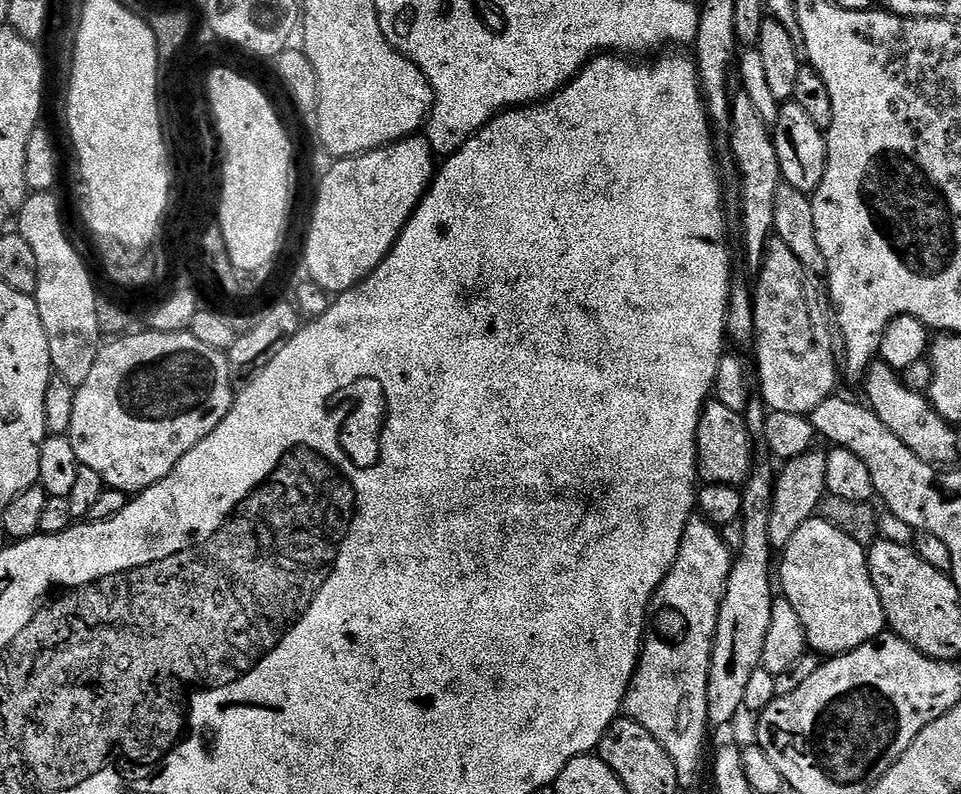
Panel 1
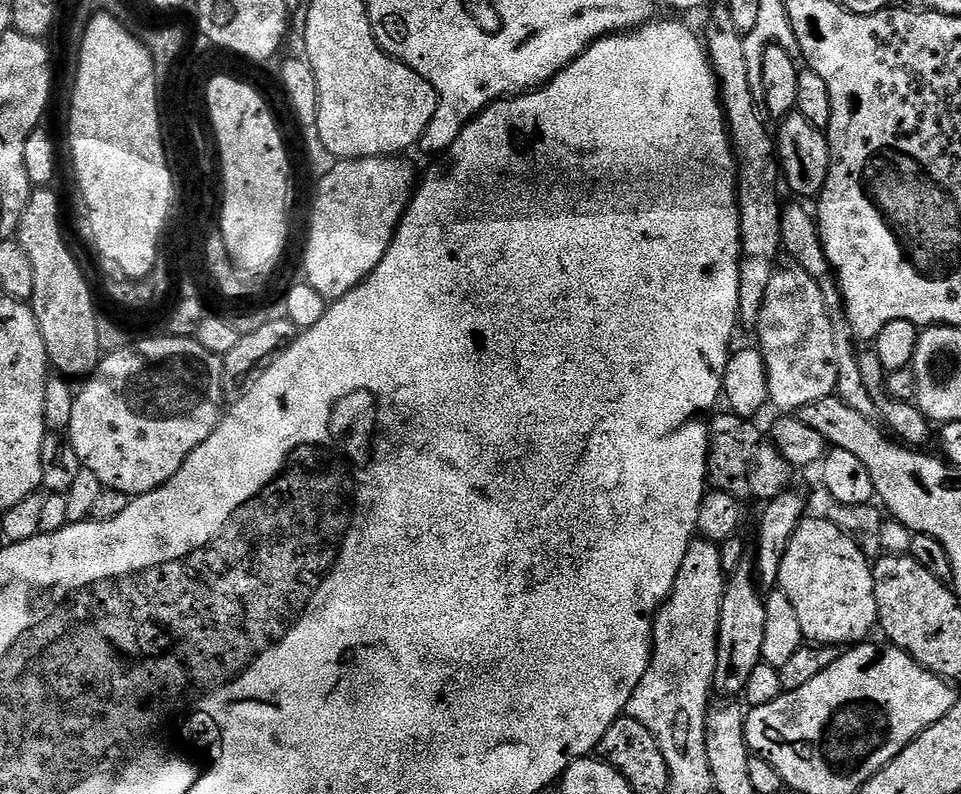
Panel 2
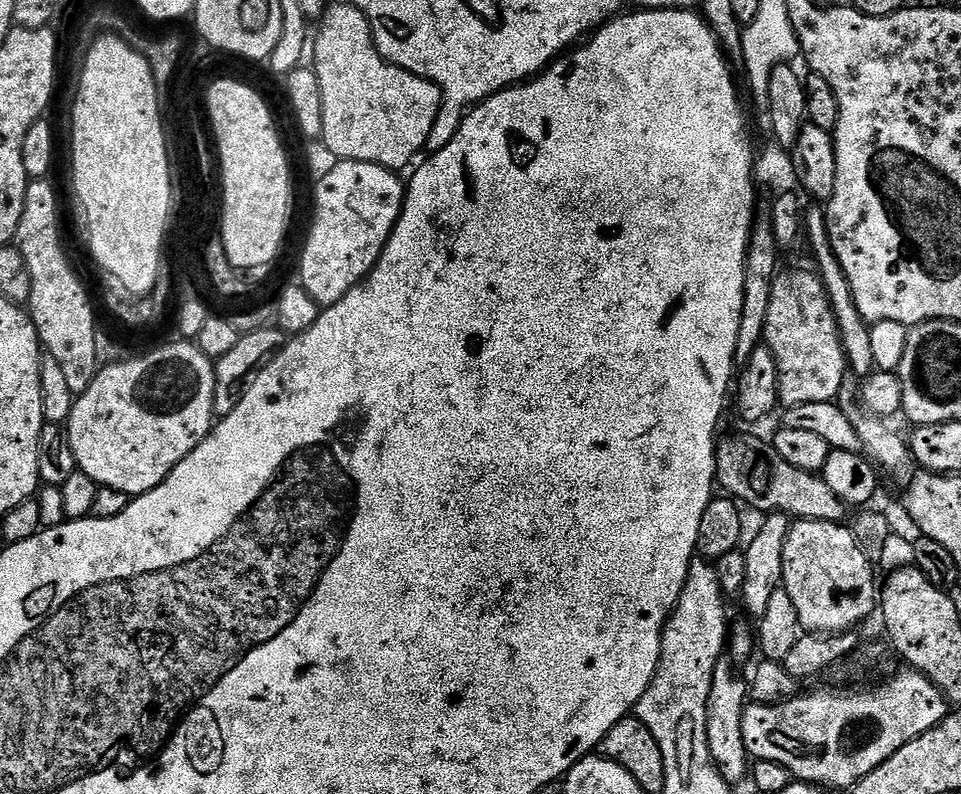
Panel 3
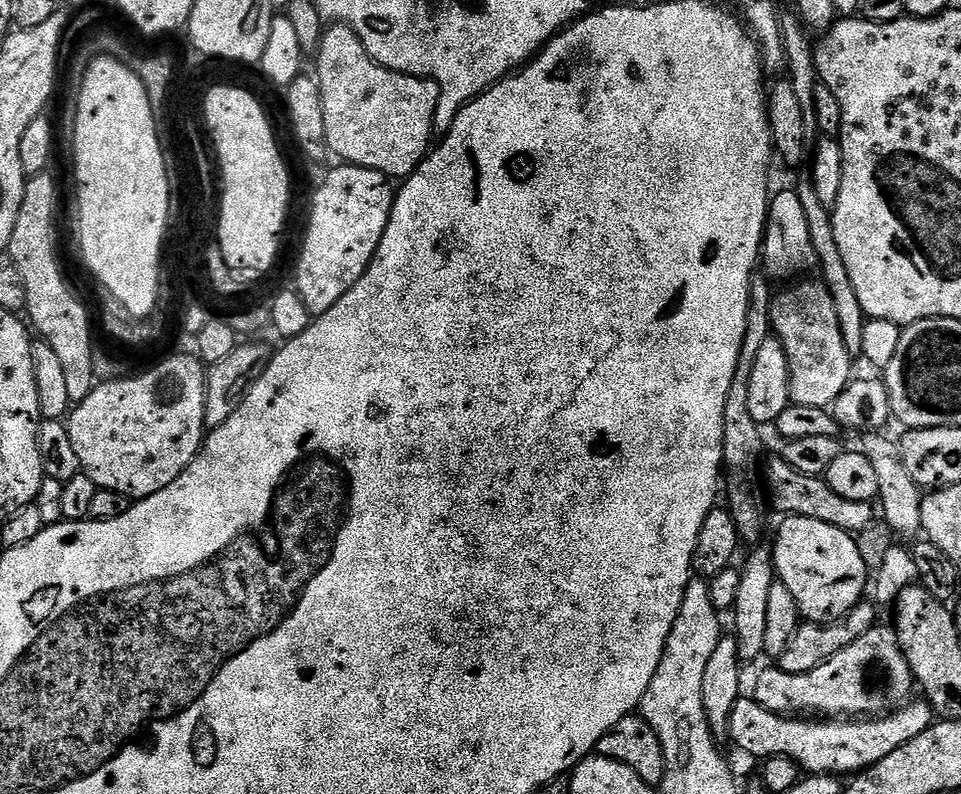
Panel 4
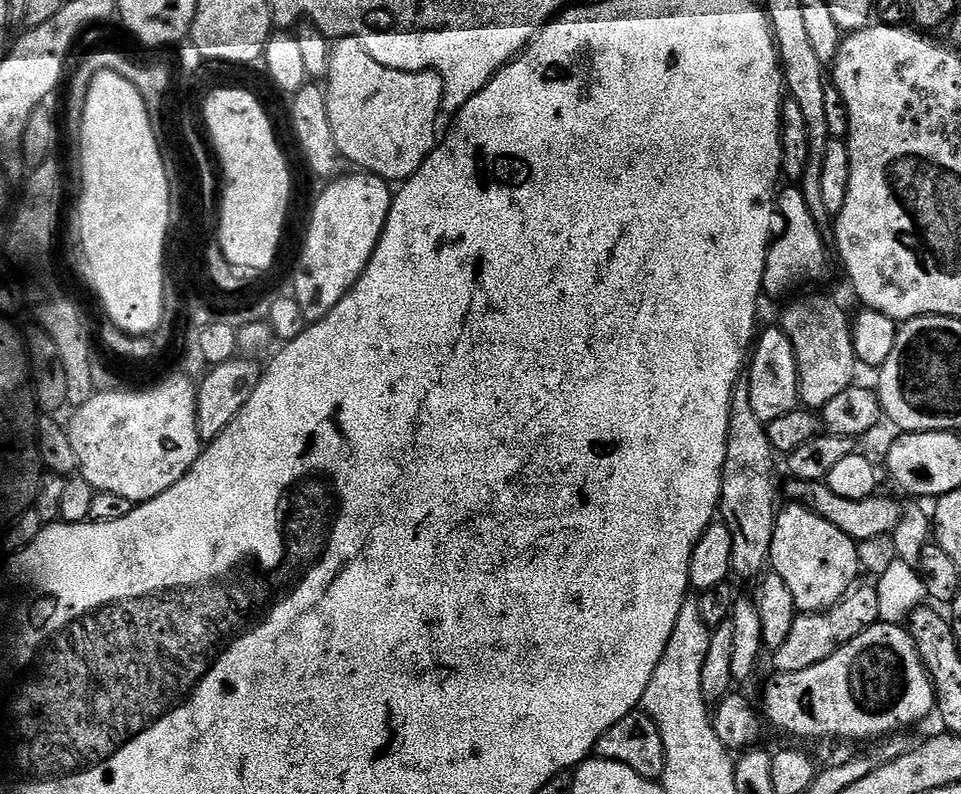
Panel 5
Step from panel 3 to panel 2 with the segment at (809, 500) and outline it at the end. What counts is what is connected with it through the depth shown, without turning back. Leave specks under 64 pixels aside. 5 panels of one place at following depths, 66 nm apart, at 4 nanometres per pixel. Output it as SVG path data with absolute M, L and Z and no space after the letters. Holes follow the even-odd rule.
M713 415L710 420L710 443L708 446L708 479L717 492L734 494L741 502L757 496L760 502L773 500L783 494L794 475L791 464L776 452L771 439L766 438L755 427L753 421L740 416Z

